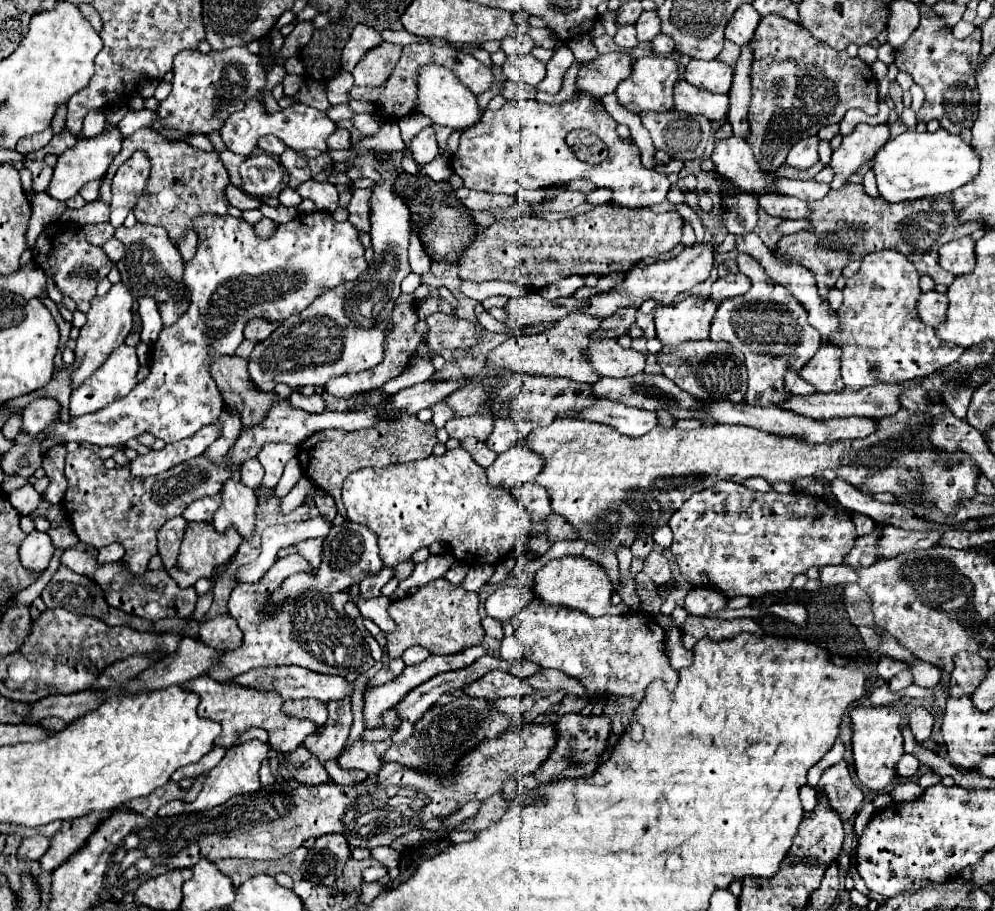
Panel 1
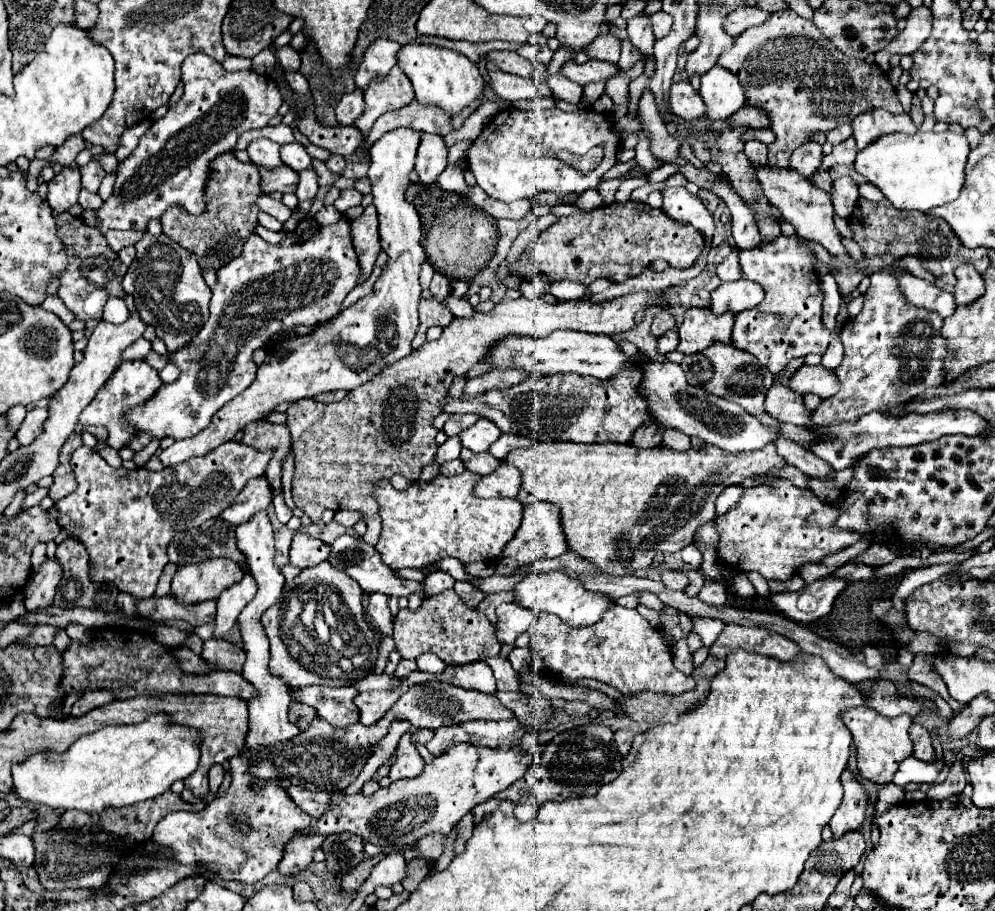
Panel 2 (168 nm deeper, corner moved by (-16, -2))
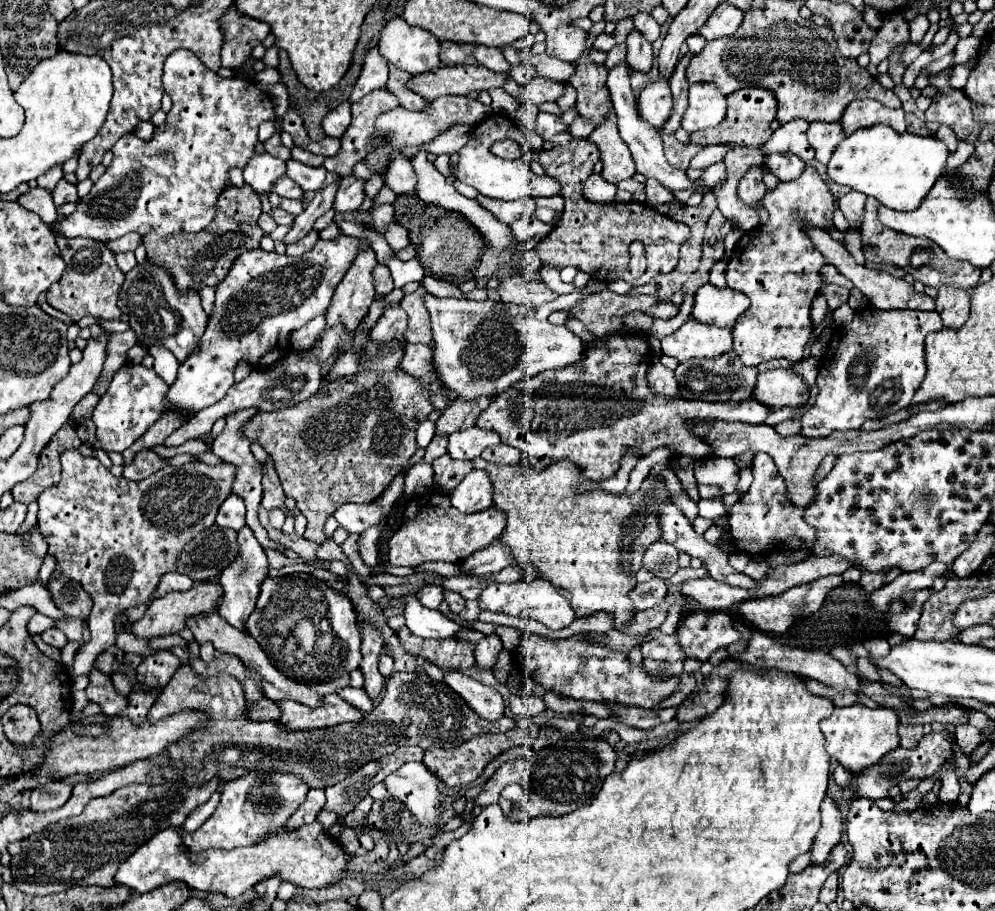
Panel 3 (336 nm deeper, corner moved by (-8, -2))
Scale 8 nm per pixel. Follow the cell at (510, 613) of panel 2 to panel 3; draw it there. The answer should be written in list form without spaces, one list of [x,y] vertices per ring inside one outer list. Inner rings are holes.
[[[486,635],[482,637],[482,641],[476,645],[474,649],[474,659],[476,659],[476,667],[484,669],[484,671],[492,671],[496,661],[498,661],[498,653],[502,651],[502,641],[498,635]]]

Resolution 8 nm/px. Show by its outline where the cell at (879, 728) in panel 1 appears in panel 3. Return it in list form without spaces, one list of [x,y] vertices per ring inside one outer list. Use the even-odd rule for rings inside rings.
[[[864,705],[836,707],[834,713],[820,723],[820,729],[826,735],[826,751],[848,771],[860,771],[860,767],[868,767],[876,763],[876,759],[882,759],[888,751],[896,749],[900,743],[896,727],[898,715],[894,709],[868,709]]]

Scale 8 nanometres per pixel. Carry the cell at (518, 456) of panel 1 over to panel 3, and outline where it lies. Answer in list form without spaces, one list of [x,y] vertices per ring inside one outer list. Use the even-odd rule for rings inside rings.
[[[470,471],[450,495],[452,507],[462,513],[478,513],[492,507],[492,485],[484,471]]]

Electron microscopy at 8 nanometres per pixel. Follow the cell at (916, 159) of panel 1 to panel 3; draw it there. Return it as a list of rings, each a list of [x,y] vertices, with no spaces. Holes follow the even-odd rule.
[[[888,125],[864,127],[838,143],[830,161],[828,177],[838,185],[848,185],[868,197],[878,199],[894,211],[912,211],[938,181],[948,159],[948,149],[936,137],[896,133]]]

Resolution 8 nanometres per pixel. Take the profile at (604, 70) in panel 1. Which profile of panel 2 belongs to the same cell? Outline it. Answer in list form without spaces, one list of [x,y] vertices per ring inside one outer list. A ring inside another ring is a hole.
[[[568,61],[564,67],[562,67],[562,73],[576,81],[578,85],[590,85],[590,83],[598,83],[598,81],[608,81],[616,75],[622,75],[622,67],[618,63],[610,63],[610,61],[586,61],[582,65],[574,63],[574,61]]]

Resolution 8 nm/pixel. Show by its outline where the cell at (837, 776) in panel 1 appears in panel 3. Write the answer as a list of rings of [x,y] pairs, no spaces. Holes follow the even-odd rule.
[[[826,795],[826,799],[822,801],[822,827],[812,843],[812,849],[810,849],[810,855],[812,855],[810,865],[820,865],[826,861],[826,857],[834,849],[834,845],[840,843],[842,825],[844,825],[844,819],[842,819],[840,809]]]

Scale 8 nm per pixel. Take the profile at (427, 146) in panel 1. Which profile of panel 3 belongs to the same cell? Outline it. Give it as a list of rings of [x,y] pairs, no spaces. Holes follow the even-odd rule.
[[[396,157],[390,163],[390,171],[392,175],[382,175],[384,185],[388,185],[396,195],[412,195],[414,193],[414,183],[416,183],[416,175],[412,171],[412,163],[406,157]]]

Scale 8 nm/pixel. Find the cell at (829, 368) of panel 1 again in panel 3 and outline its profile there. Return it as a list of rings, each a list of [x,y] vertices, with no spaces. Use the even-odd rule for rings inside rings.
[[[772,369],[758,375],[752,399],[766,405],[770,411],[784,407],[800,407],[808,401],[808,387],[792,369]]]

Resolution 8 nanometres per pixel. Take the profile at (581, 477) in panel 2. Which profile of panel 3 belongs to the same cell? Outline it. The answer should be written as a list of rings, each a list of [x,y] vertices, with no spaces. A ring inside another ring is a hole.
[[[476,457],[476,459],[472,461],[472,467],[486,471],[488,477],[490,477],[492,491],[494,491],[494,497],[492,497],[492,499],[494,499],[494,507],[500,509],[502,513],[506,513],[506,527],[504,527],[504,531],[502,531],[502,535],[500,535],[500,541],[512,551],[516,565],[520,565],[522,569],[528,571],[528,577],[526,577],[526,579],[544,579],[544,581],[550,581],[560,595],[564,595],[568,601],[576,603],[576,605],[572,605],[574,611],[576,611],[576,617],[588,617],[588,615],[592,615],[592,613],[604,611],[604,613],[610,613],[610,615],[614,617],[614,629],[622,629],[622,627],[626,627],[628,623],[634,621],[636,607],[634,607],[632,601],[628,599],[628,593],[636,587],[636,573],[638,573],[638,569],[640,569],[640,559],[642,559],[646,547],[648,547],[650,543],[654,543],[654,539],[660,539],[660,527],[658,527],[656,515],[654,515],[656,503],[660,503],[660,499],[670,499],[670,495],[668,495],[668,491],[666,491],[666,487],[664,487],[664,481],[662,481],[660,477],[648,475],[648,477],[644,479],[642,487],[636,491],[636,497],[620,497],[620,495],[612,495],[612,493],[608,493],[608,495],[592,495],[592,493],[576,495],[572,487],[574,487],[576,483],[586,481],[586,479],[584,479],[584,475],[580,475],[580,469],[578,469],[578,467],[572,467],[570,463],[556,463],[556,465],[548,467],[548,469],[544,469],[544,471],[528,471],[528,473],[522,473],[522,471],[520,471],[520,465],[516,465],[516,467],[496,467],[496,465],[484,463],[484,459],[478,459],[478,457]]]

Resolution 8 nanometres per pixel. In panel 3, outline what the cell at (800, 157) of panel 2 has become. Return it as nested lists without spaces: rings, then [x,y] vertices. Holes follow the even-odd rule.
[[[772,153],[766,155],[764,167],[768,171],[772,171],[780,181],[792,181],[796,177],[800,177],[800,173],[804,171],[804,161],[792,153]]]

